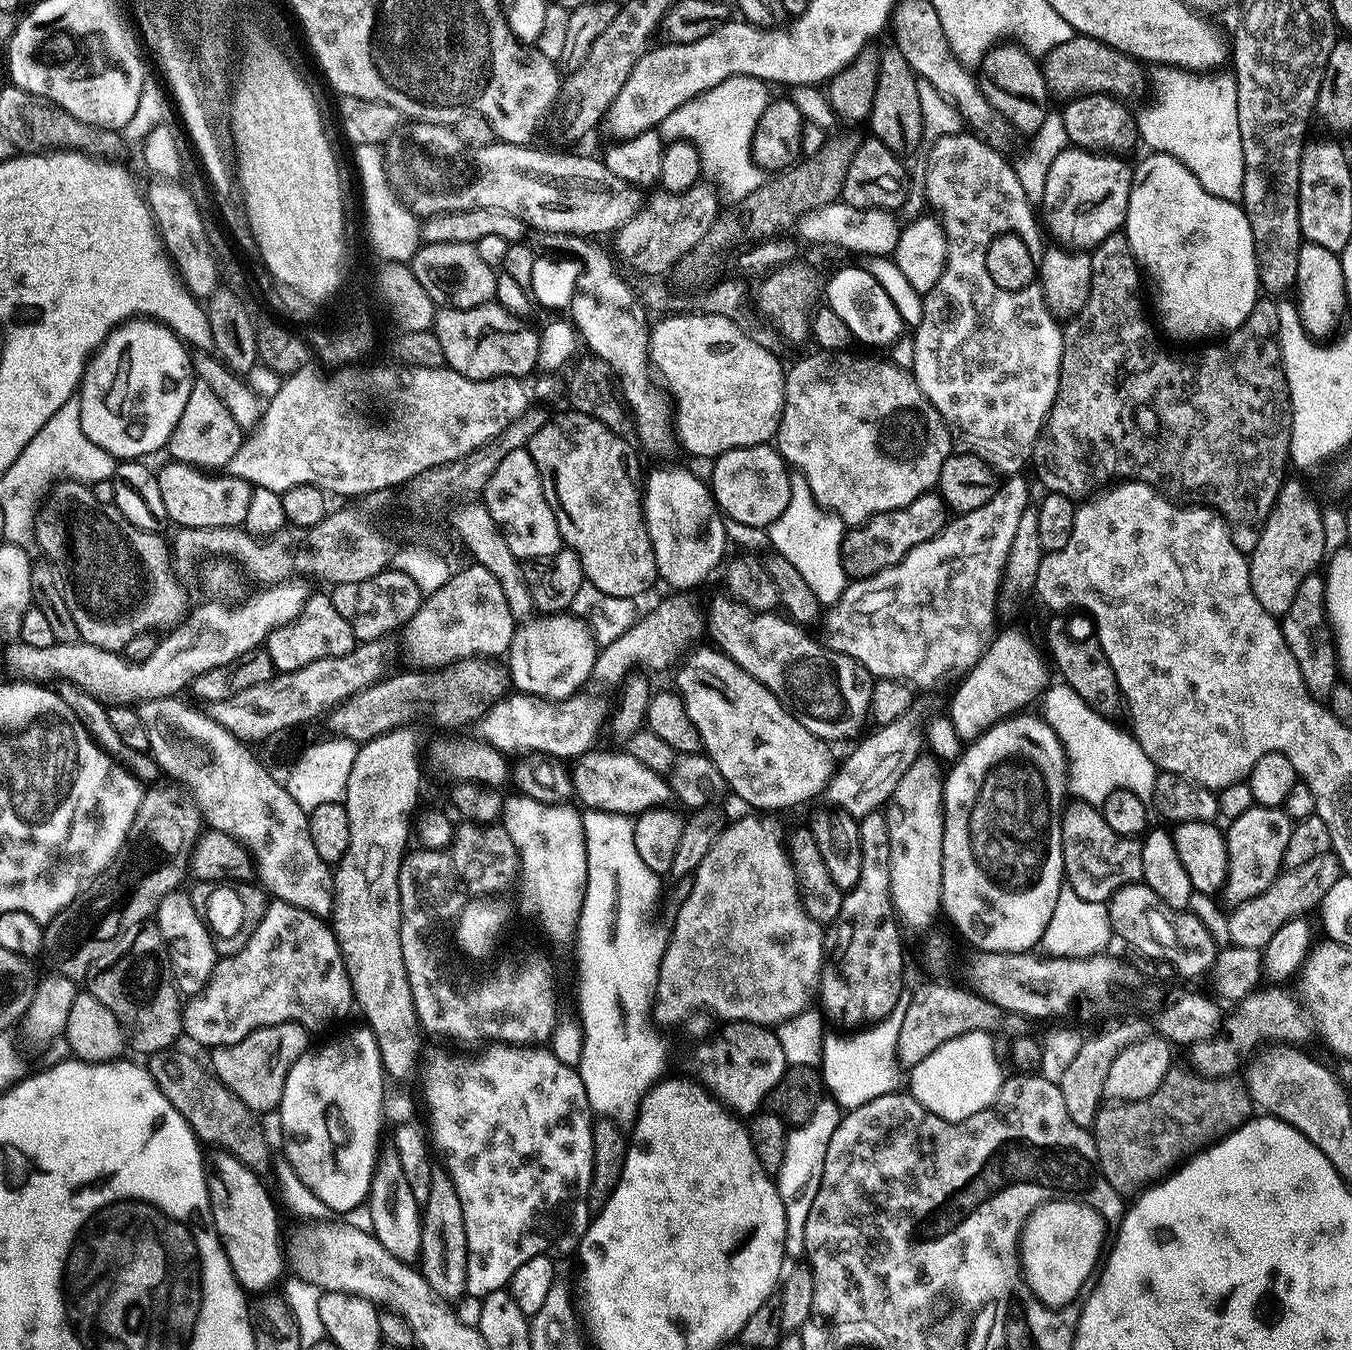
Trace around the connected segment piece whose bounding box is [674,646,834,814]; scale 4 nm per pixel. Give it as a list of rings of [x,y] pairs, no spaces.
[[[715,646],[698,647],[687,653],[689,656],[680,669],[675,669],[674,688],[686,706],[686,714],[690,714],[690,722],[694,722],[698,730],[703,755],[711,759],[721,772],[731,795],[745,800],[752,807],[749,809],[763,810],[768,814],[776,814],[772,812],[779,808],[792,808],[814,796],[819,797],[834,771],[834,758],[826,758],[829,741],[810,734],[810,730],[798,722],[798,718],[780,703],[777,696],[770,694],[762,682],[746,674],[746,670],[742,670],[742,666],[734,663],[725,652]]]

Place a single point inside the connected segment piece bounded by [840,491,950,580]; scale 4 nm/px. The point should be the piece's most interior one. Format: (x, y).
(867, 549)

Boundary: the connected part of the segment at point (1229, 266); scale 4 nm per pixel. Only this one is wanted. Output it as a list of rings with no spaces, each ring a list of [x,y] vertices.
[[[1152,152],[1140,165],[1135,165],[1134,183],[1130,190],[1128,213],[1124,219],[1122,231],[1128,237],[1128,245],[1133,258],[1141,265],[1143,272],[1152,272],[1151,280],[1156,280],[1156,285],[1151,291],[1156,296],[1156,304],[1160,304],[1160,320],[1164,320],[1172,336],[1204,336],[1204,332],[1209,330],[1220,332],[1220,328],[1232,328],[1232,324],[1240,324],[1240,320],[1244,320],[1244,312],[1248,312],[1248,304],[1252,304],[1252,283],[1257,280],[1254,238],[1250,234],[1250,222],[1239,203],[1211,196],[1198,182],[1198,178],[1194,178],[1192,171],[1178,158],[1165,152]]]

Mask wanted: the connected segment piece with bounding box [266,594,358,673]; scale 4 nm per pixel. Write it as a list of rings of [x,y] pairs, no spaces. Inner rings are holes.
[[[309,595],[299,615],[284,628],[276,628],[268,635],[266,650],[270,654],[270,662],[277,673],[293,672],[310,666],[310,662],[318,662],[318,658],[334,658],[346,654],[355,648],[358,641],[354,630],[350,630],[350,622],[334,610],[331,595]]]

